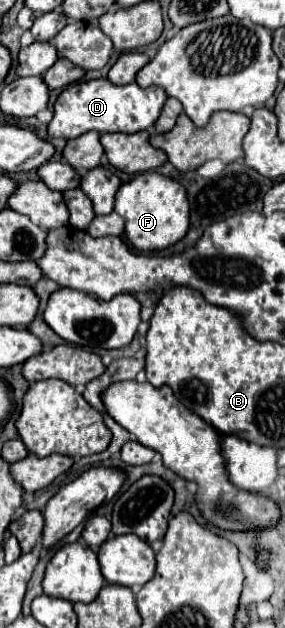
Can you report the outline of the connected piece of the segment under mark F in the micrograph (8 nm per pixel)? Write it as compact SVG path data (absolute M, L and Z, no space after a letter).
M155 171L135 175L115 195L115 211L125 219L125 237L137 251L161 251L185 237L189 227L189 203L185 189Z

